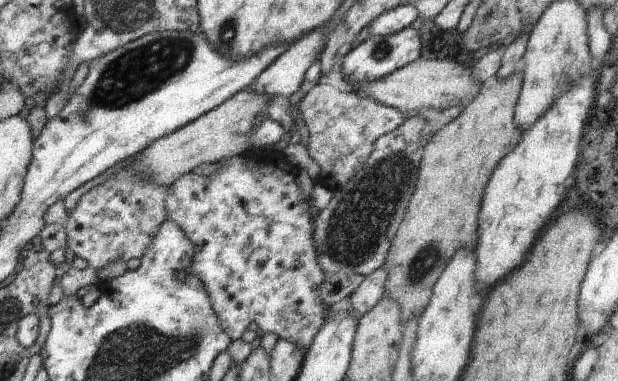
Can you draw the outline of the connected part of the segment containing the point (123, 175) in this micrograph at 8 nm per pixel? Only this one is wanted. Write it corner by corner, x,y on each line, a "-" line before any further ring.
134,165
116,171
103,183
93,187
78,200
64,226
67,248
82,257
95,271
114,261
142,259
158,227
166,221
166,195
170,185
156,185
136,175

